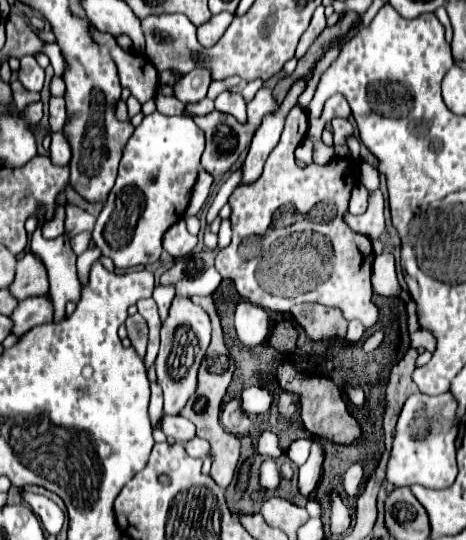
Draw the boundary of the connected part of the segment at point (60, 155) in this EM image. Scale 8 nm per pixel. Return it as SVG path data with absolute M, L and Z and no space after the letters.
M62 131L52 133L52 145L50 145L50 159L54 165L66 165L70 161L70 143Z

